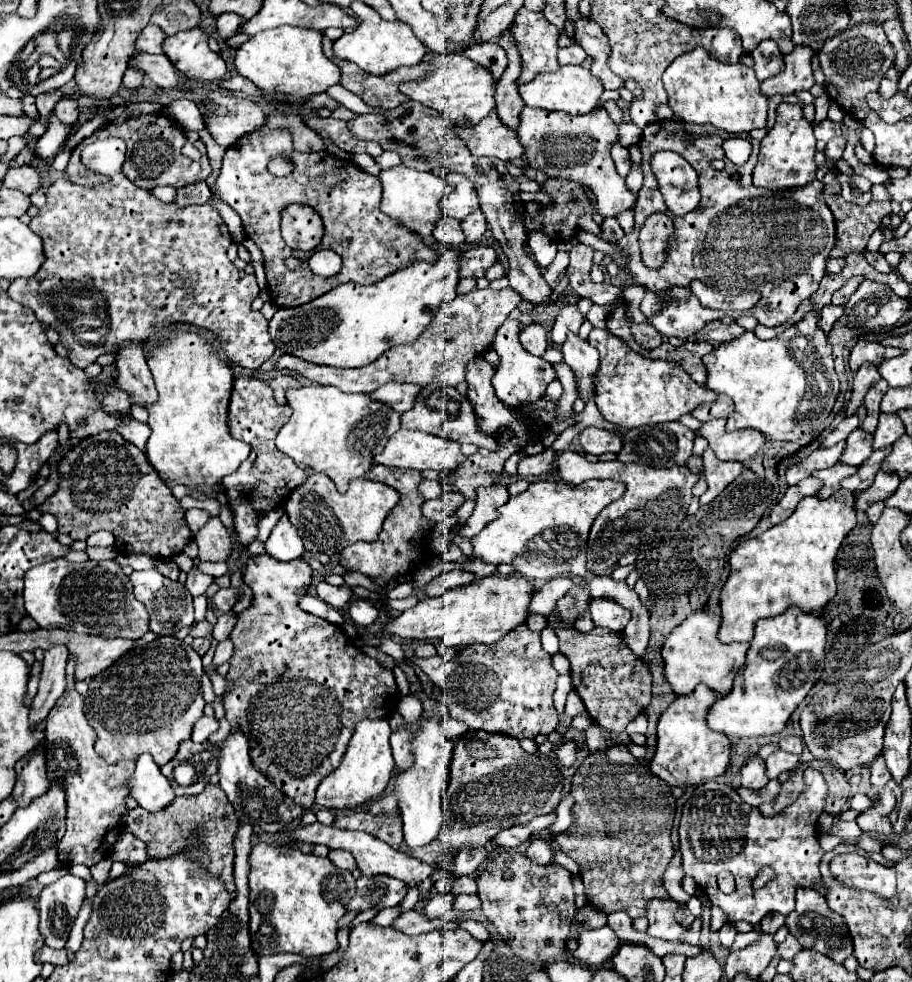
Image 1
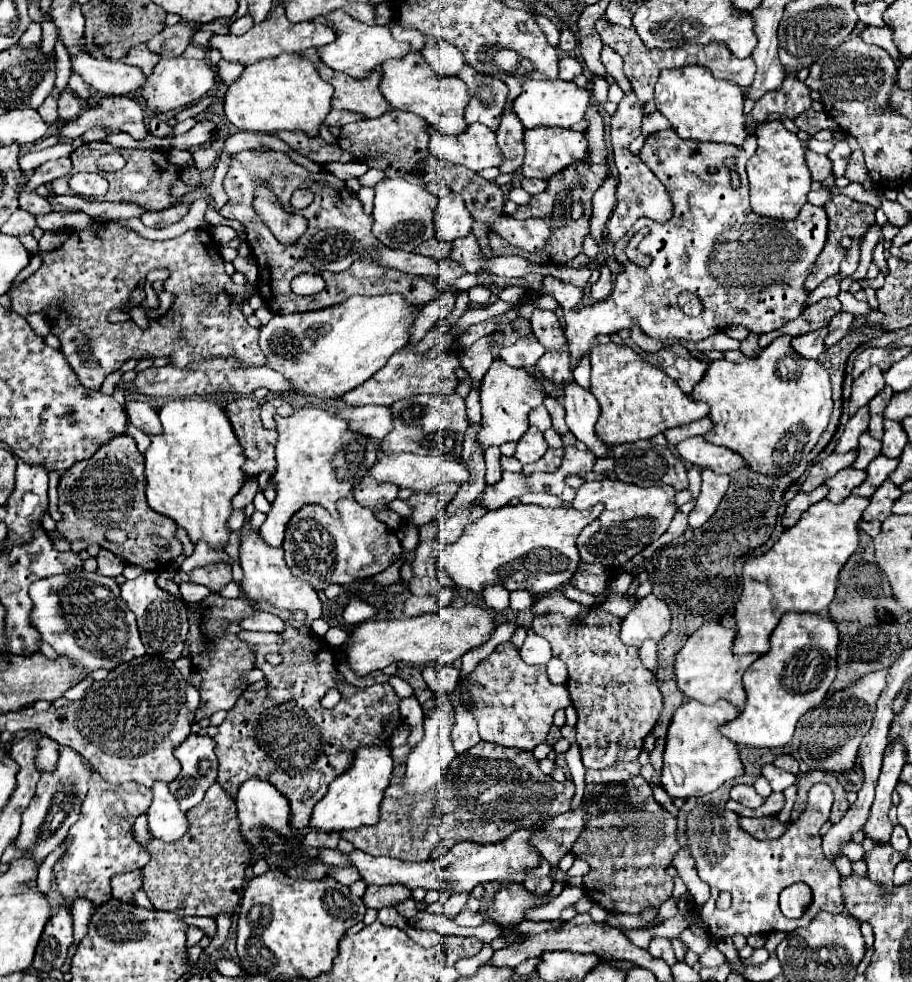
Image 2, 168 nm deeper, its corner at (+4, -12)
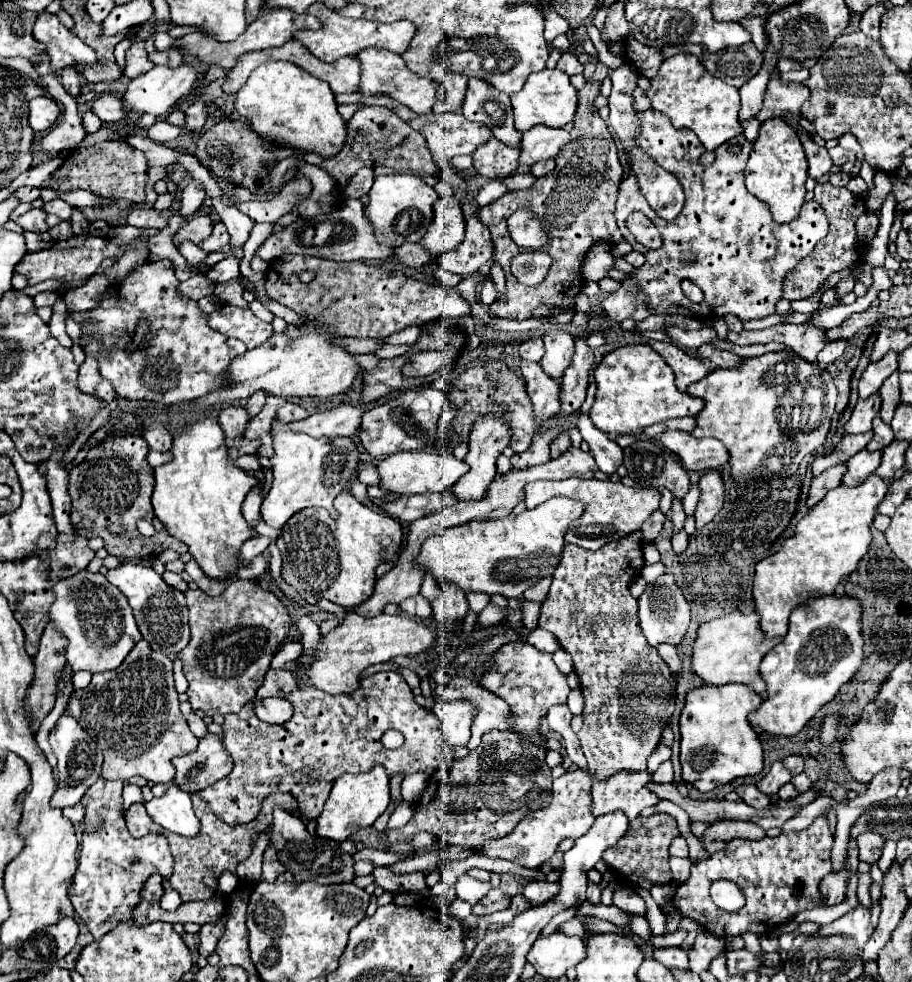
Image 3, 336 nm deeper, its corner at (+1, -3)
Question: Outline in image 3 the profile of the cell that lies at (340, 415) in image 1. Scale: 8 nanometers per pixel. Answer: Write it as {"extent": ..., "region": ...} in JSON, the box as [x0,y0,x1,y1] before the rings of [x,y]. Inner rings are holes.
{"extent":[262,420,360,528],"region":[[[274,420],[272,422],[272,438],[274,438],[274,456],[272,474],[274,482],[268,496],[262,502],[262,518],[272,528],[282,528],[292,514],[300,512],[308,506],[322,506],[336,516],[332,508],[332,500],[354,480],[354,474],[360,464],[360,448],[354,438],[312,438],[302,432],[294,432],[290,422]]]}

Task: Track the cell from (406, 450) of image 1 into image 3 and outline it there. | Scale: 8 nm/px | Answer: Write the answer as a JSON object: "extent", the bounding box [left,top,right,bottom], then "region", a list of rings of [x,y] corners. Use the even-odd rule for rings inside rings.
{"extent":[376,452,468,494],"region":[[[394,452],[386,458],[382,458],[376,464],[380,472],[380,488],[396,494],[424,494],[424,492],[444,492],[446,488],[452,488],[458,478],[462,478],[468,472],[468,464],[454,458],[454,454],[442,454],[442,452]]]}

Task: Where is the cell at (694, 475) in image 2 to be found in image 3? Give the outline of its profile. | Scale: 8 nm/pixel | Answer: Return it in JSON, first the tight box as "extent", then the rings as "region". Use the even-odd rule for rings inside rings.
{"extent":[684,484,700,514],"region":[[[690,484],[690,490],[688,490],[688,494],[684,496],[684,512],[686,514],[692,514],[694,510],[696,510],[696,502],[698,502],[698,496],[700,496],[700,488],[698,488],[698,484]]]}

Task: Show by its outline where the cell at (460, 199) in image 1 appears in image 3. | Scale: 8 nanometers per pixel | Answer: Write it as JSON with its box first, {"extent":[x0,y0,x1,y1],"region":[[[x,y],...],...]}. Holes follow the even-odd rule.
{"extent":[420,196,466,256],"region":[[[456,196],[438,198],[434,202],[434,212],[436,220],[430,224],[420,244],[434,252],[434,256],[442,256],[464,240],[466,220],[462,214],[462,202]]]}

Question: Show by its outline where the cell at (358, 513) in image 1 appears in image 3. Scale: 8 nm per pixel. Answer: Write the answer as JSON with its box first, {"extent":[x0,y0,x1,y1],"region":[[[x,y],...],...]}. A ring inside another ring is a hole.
{"extent":[278,494,402,608],"region":[[[348,494],[348,506],[344,504],[344,498],[338,498],[338,518],[332,518],[330,512],[324,508],[304,508],[296,512],[296,516],[292,516],[288,524],[284,524],[284,528],[280,530],[278,548],[282,554],[282,578],[290,586],[294,586],[308,604],[316,604],[322,596],[344,608],[352,608],[366,602],[374,592],[374,570],[382,562],[394,560],[402,546],[402,528],[396,518],[372,510],[370,506],[358,502],[352,494]]]}

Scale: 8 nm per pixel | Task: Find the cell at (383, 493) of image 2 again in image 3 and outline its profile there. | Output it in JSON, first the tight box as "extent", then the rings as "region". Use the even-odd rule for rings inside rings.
{"extent":[358,464,380,486],"region":[[[374,464],[364,466],[364,468],[360,470],[360,474],[358,474],[358,482],[366,484],[366,486],[378,486],[380,476],[378,476],[378,472],[376,472],[376,466],[374,466]]]}

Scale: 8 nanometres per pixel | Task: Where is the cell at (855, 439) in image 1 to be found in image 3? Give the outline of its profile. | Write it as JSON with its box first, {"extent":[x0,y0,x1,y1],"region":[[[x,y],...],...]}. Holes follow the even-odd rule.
{"extent":[866,416,894,452],"region":[[[876,416],[876,420],[874,420],[874,428],[872,428],[872,432],[874,432],[874,436],[872,436],[872,440],[868,442],[868,446],[866,446],[868,452],[882,450],[884,446],[888,446],[888,444],[894,440],[892,428],[890,428],[888,424],[884,424],[878,416]]]}

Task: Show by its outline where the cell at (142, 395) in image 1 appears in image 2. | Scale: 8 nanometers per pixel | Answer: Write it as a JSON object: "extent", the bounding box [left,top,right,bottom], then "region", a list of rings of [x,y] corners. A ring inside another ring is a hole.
{"extent":[125,401,161,437],"region":[[[131,401],[131,403],[125,405],[125,411],[127,411],[127,417],[129,417],[131,425],[141,429],[145,435],[153,437],[153,435],[161,433],[161,421],[159,421],[157,413],[149,407],[149,403]]]}

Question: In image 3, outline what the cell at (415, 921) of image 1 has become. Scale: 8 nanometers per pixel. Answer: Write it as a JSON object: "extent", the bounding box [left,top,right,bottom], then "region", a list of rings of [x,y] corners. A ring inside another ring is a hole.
{"extent":[473,890,510,914],"region":[[[492,890],[486,898],[480,900],[480,904],[473,907],[473,913],[492,914],[492,912],[498,912],[498,910],[508,908],[508,906],[510,906],[510,896],[502,894],[500,890]]]}

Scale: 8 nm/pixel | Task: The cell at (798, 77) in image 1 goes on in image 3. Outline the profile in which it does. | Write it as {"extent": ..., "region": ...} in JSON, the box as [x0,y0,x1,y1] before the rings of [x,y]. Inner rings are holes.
{"extent":[756,76,810,128],"region":[[[772,76],[770,82],[768,82],[768,90],[766,90],[766,96],[764,96],[764,104],[760,108],[760,112],[756,114],[756,120],[764,122],[768,118],[782,118],[786,116],[786,120],[790,122],[790,126],[798,128],[798,120],[800,120],[800,106],[804,104],[804,100],[810,98],[810,90],[804,86],[804,84],[798,84],[798,82],[784,82],[780,76]]]}

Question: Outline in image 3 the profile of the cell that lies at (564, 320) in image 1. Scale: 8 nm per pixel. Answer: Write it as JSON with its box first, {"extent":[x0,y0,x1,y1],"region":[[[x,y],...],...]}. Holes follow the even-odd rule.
{"extent":[520,362,562,428],"region":[[[520,362],[522,376],[526,380],[526,392],[534,404],[534,412],[538,418],[538,428],[546,428],[548,418],[560,412],[560,390],[562,382],[558,378],[548,376],[540,362]]]}

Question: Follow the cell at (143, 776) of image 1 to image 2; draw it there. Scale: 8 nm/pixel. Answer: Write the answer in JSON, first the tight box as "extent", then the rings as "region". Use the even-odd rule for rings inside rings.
{"extent":[147,783,189,841],"region":[[[167,783],[153,785],[153,803],[147,811],[147,817],[149,831],[155,835],[155,839],[161,841],[177,841],[189,829],[187,815],[179,809],[179,803],[169,791]]]}

